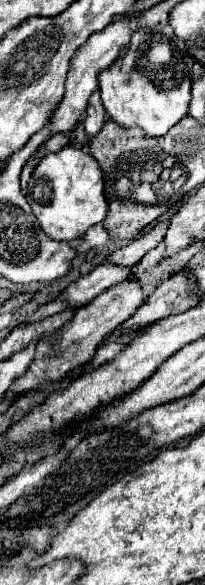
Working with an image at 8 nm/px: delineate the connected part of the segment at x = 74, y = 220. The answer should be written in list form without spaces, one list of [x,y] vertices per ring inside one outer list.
[[[65,146],[55,154],[47,154],[31,174],[27,202],[31,204],[41,230],[49,238],[65,242],[81,238],[91,226],[103,222],[107,216],[103,172],[99,162],[91,154],[85,154],[73,146]]]

